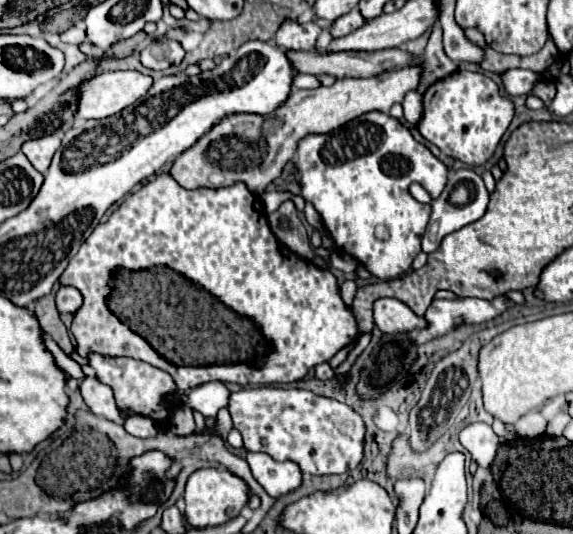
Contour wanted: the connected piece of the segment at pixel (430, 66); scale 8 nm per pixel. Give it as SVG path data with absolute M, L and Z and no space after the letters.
M439 25L433 27L431 39L425 47L425 55L421 57L421 65L423 65L423 77L421 77L421 85L417 89L419 93L423 93L437 79L443 79L443 77L451 75L453 71L457 71L457 65L443 53Z

